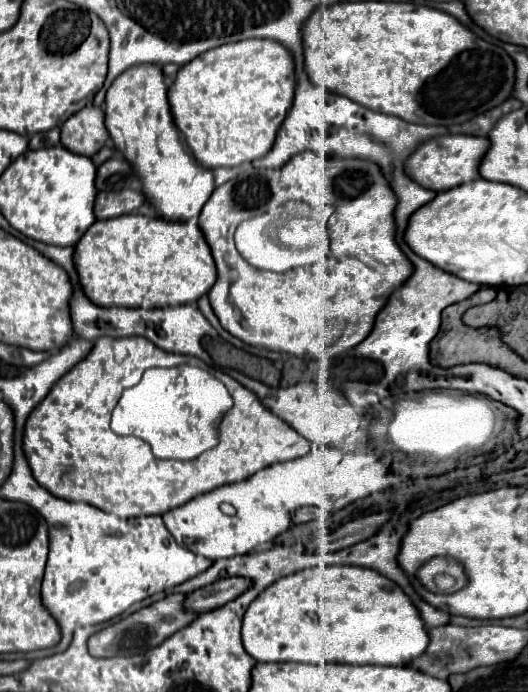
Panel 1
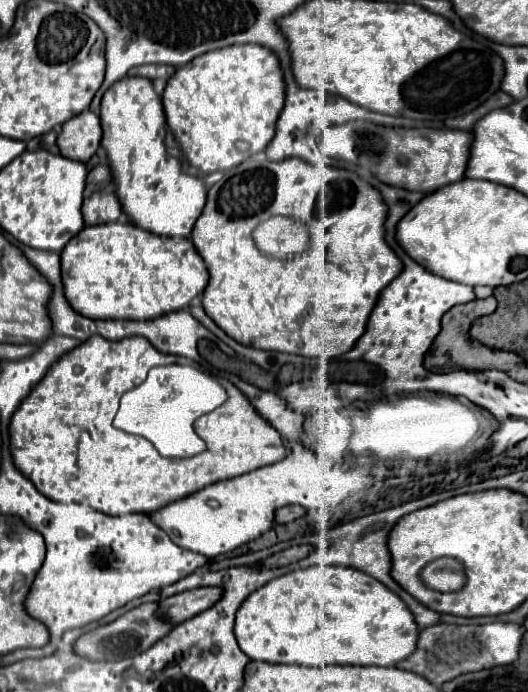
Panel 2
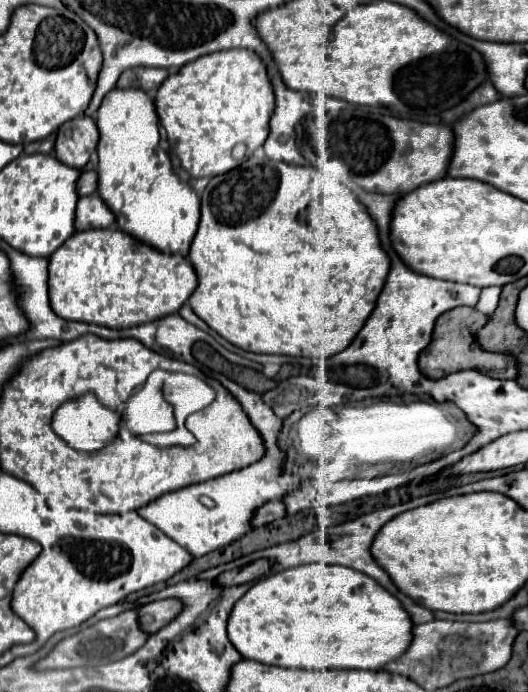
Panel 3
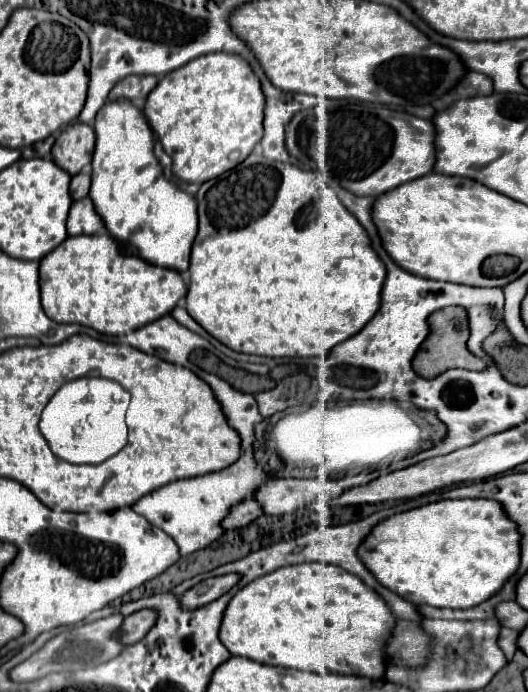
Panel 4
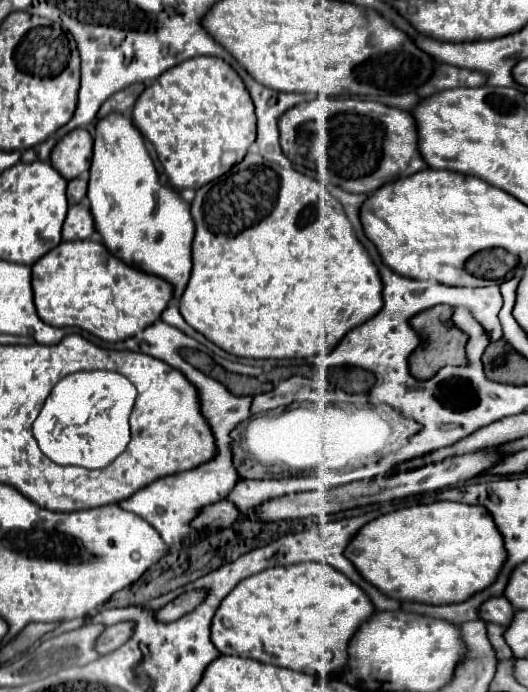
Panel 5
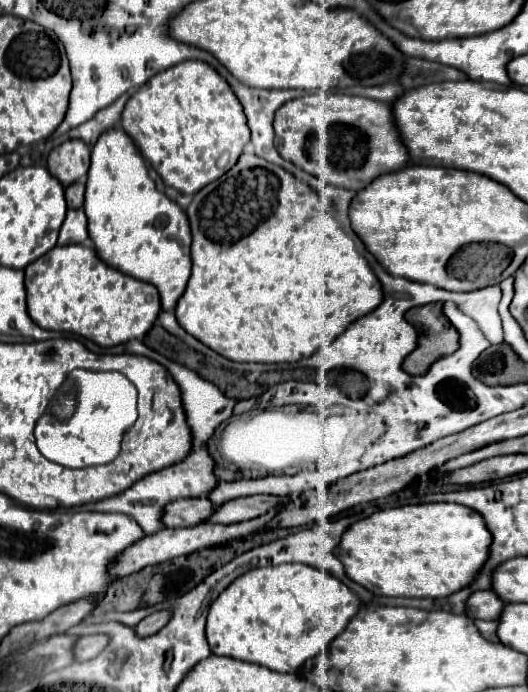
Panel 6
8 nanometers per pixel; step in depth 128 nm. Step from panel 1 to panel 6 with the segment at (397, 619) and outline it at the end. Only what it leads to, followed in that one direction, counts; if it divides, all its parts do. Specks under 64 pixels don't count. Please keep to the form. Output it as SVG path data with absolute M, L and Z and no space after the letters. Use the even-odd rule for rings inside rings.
M280 564L236 578L210 606L206 638L212 654L254 662L276 672L296 672L308 658L322 658L362 602L346 584L320 568Z

